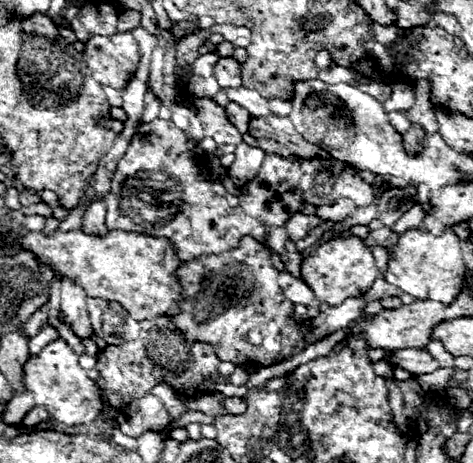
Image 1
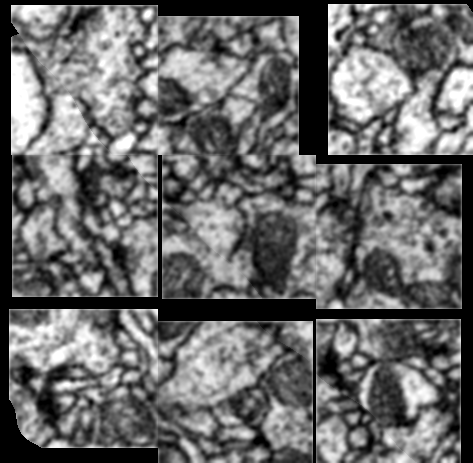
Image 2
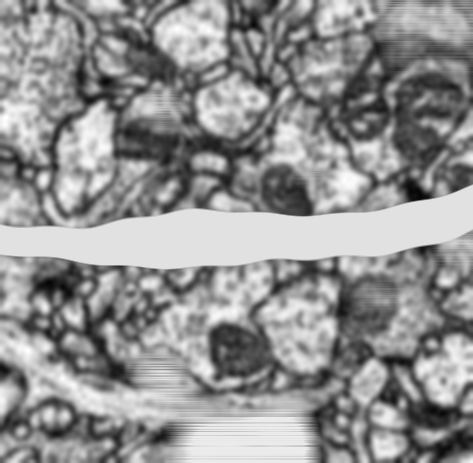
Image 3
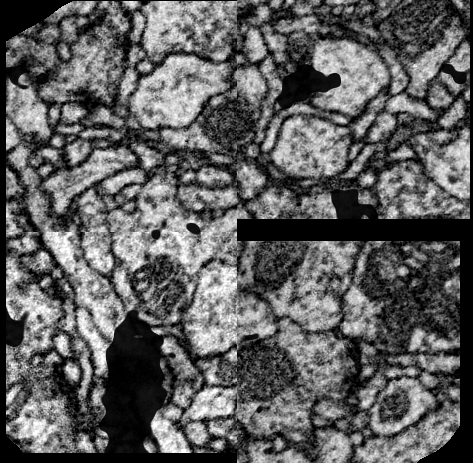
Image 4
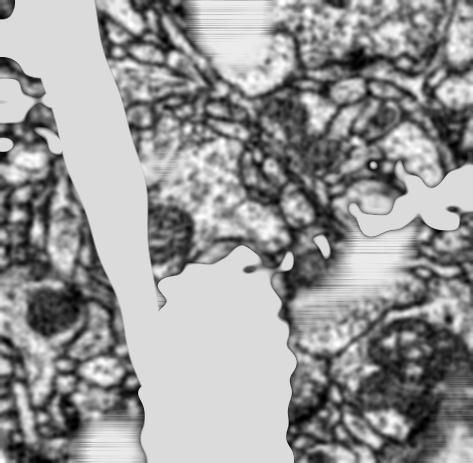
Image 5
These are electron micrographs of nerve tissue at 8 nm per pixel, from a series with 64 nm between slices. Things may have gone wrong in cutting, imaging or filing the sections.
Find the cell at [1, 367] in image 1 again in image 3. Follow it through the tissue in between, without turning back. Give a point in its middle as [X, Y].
[386, 445]

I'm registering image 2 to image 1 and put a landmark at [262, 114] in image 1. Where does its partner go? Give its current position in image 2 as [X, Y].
[153, 137]

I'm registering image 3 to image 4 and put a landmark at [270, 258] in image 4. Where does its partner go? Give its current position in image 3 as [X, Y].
[277, 192]

